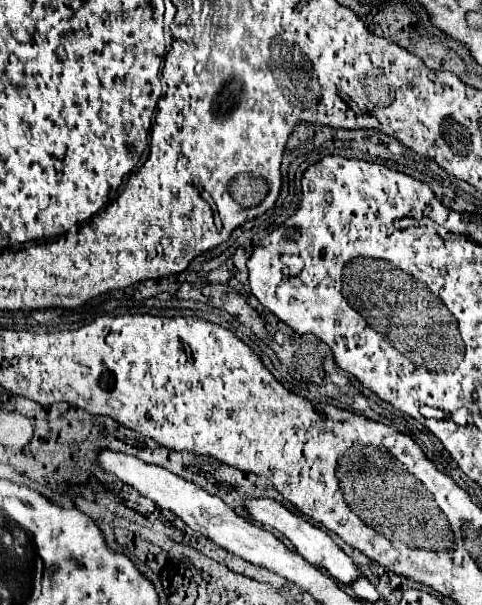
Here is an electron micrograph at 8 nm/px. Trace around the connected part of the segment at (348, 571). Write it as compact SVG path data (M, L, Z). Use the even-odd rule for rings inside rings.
M262 498L262 500L246 500L246 508L248 508L248 514L254 522L260 522L264 526L272 526L276 528L278 532L282 532L292 544L294 548L298 550L298 554L304 556L304 560L308 560L310 564L318 566L318 568L324 568L332 578L336 578L338 582L342 582L344 586L350 586L356 578L362 576L362 572L358 570L358 566L352 562L350 556L346 556L338 544L318 526L310 524L308 520L296 516L294 512L290 512L284 504L276 502L276 500L270 500L270 498Z

